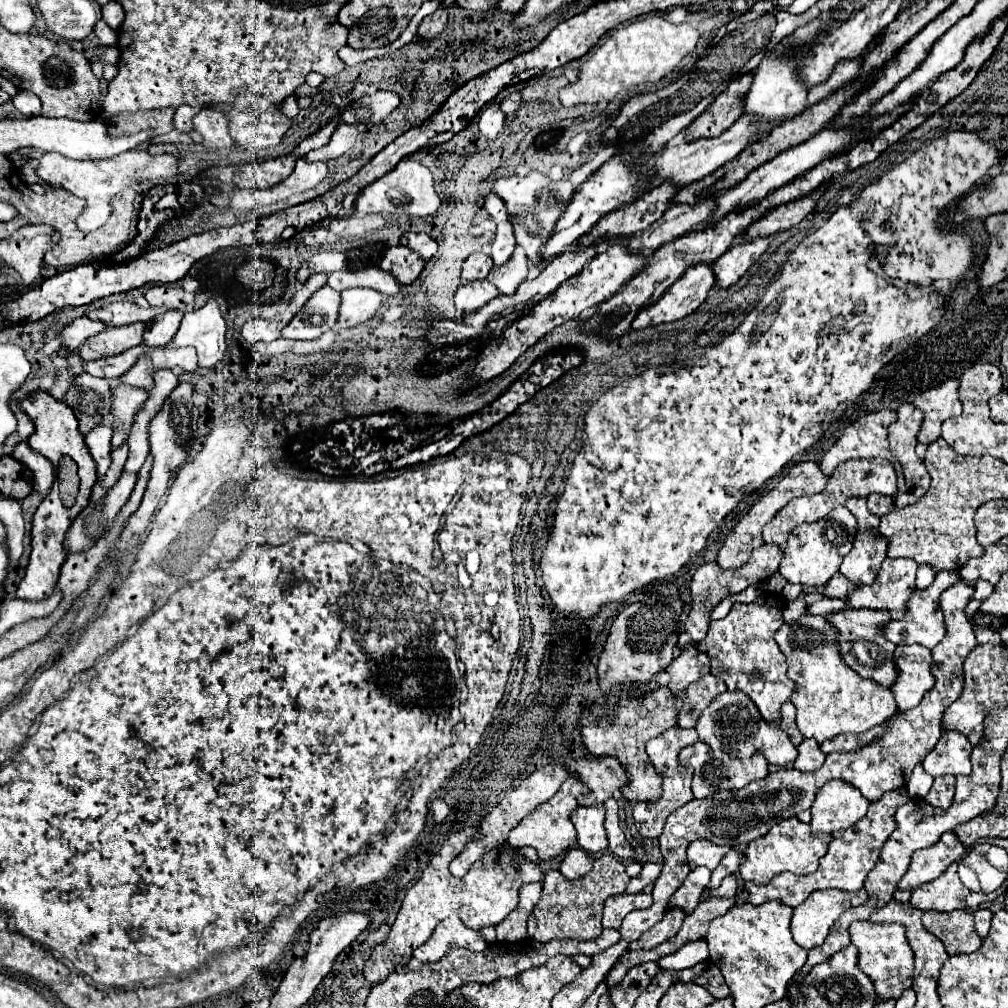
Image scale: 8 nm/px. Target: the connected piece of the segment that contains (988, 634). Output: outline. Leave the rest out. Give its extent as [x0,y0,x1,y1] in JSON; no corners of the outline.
[974,628,1002,645]

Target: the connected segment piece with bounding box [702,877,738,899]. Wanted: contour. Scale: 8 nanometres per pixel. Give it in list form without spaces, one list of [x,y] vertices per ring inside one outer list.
[[[726,877],[724,881],[722,881],[722,885],[718,887],[718,889],[704,889],[702,891],[702,897],[704,899],[708,899],[708,897],[734,897],[736,895],[736,877]]]

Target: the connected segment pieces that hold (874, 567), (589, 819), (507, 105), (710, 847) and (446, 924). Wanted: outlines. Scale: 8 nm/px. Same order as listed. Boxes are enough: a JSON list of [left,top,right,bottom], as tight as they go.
[[840,498,888,585],[572,807,608,853],[500,93,520,115],[688,841,728,869],[414,921,486,963]]

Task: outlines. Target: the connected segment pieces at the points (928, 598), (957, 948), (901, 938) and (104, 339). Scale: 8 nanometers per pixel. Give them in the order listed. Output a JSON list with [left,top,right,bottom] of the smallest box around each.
[[884,571,961,649],[922,911,982,955],[850,921,914,999],[80,323,146,361]]

